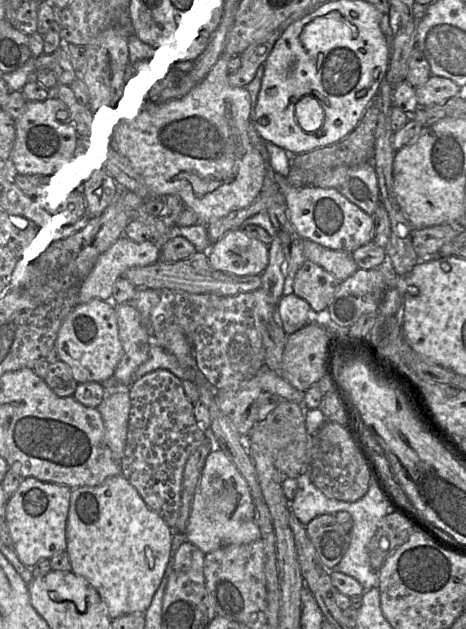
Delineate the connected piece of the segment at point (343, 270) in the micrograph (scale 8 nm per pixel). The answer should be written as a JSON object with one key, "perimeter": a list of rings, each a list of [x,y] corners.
{"perimeter":[[[304,239],[304,254],[307,260],[321,266],[340,282],[358,269],[350,252],[330,249],[308,239]]]}

